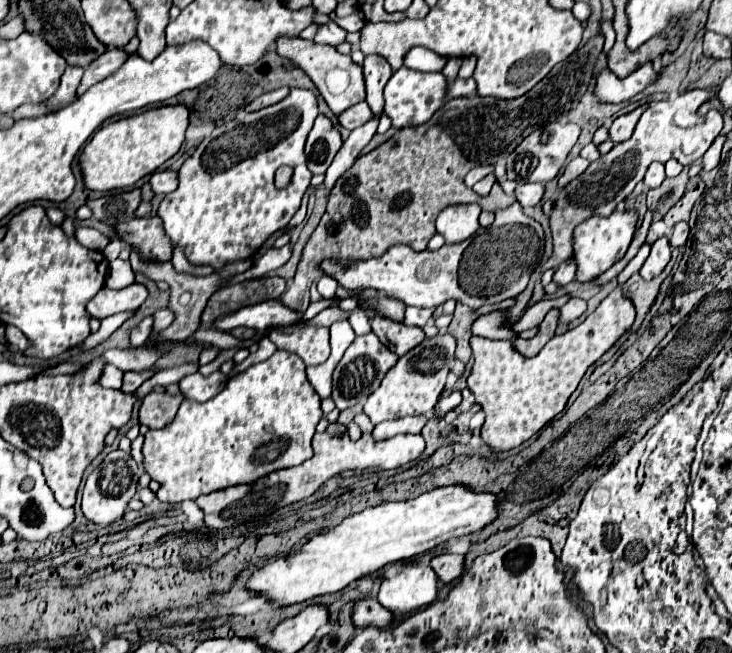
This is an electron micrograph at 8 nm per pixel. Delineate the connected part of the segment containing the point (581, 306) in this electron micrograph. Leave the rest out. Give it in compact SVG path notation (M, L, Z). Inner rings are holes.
M571 298L563 308L561 308L561 316L559 316L559 322L571 322L575 320L577 316L581 316L587 308L587 302L583 298Z

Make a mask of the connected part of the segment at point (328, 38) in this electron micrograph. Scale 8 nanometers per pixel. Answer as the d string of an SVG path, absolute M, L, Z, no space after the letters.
M329 22L329 24L325 24L325 26L319 28L319 32L315 34L313 40L319 42L319 44L337 46L337 44L345 42L345 38L347 38L347 32L343 28L339 28L335 22Z

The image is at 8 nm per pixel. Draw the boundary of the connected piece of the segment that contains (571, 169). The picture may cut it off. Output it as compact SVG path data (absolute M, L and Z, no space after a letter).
M575 158L575 160L571 160L569 164L567 164L567 168L565 168L565 172L561 174L561 178L559 178L559 188L565 188L571 180L575 180L577 176L581 176L585 170L587 170L587 166L589 166L589 160L585 160L585 158Z

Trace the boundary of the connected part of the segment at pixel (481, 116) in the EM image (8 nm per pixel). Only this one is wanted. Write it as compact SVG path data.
M599 30L585 46L557 64L531 92L515 100L477 94L449 98L427 124L403 128L373 152L359 156L353 168L349 168L331 190L327 212L305 244L293 284L289 292L285 292L285 304L293 310L307 310L309 286L321 276L327 276L319 268L327 258L335 258L347 268L347 264L355 260L379 258L395 244L425 250L435 232L435 220L447 206L477 202L483 210L497 212L517 202L515 196L503 192L499 182L493 184L487 196L479 196L465 188L463 178L479 164L491 166L501 156L509 156L535 128L557 122L559 116L567 116L575 100L587 92L589 80L595 80L595 64L603 50L603 42L605 38Z

